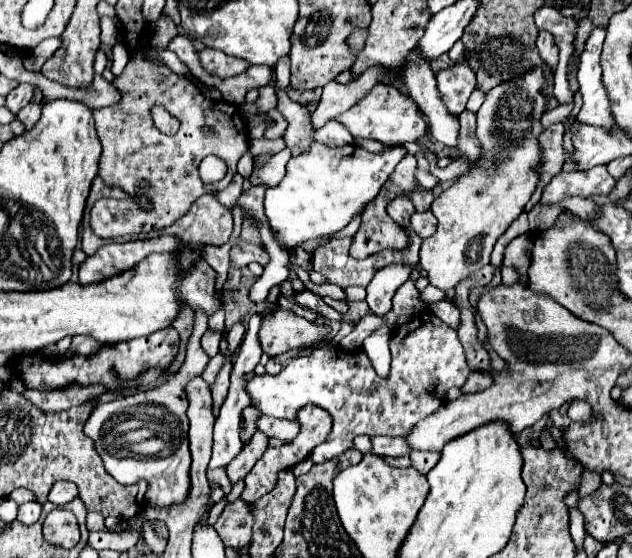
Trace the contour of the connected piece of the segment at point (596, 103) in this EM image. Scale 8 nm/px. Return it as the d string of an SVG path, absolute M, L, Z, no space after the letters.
M596 28L592 30L586 48L580 56L580 66L578 66L578 84L580 84L580 94L582 94L582 110L578 114L578 120L590 126L600 126L612 130L616 122L612 120L610 112L610 100L608 92L602 84L602 68L600 68L600 52L602 52L602 42L604 42L606 30Z

